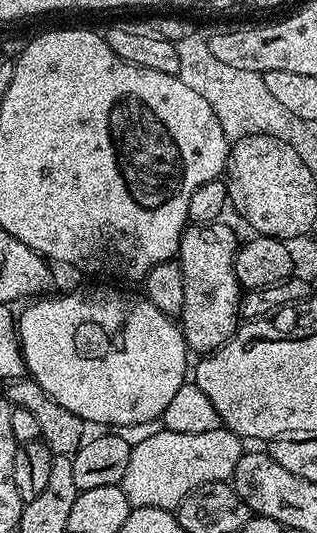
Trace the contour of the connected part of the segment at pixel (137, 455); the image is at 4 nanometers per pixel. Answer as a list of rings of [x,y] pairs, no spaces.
[[[224,426],[207,433],[175,433],[157,429],[154,435],[132,444],[127,473],[123,473],[123,481],[119,486],[123,493],[127,493],[130,508],[154,507],[173,511],[181,504],[183,497],[187,497],[187,493],[199,485],[228,480],[241,454],[241,436]]]

